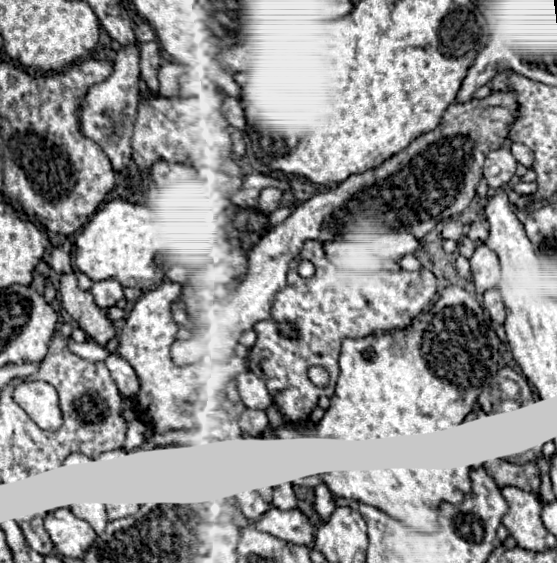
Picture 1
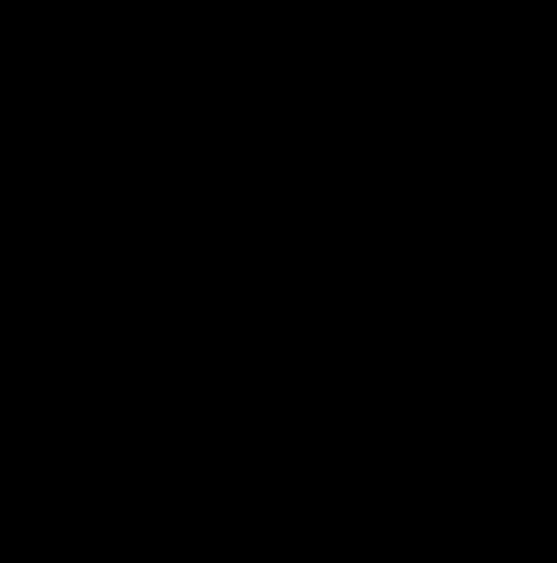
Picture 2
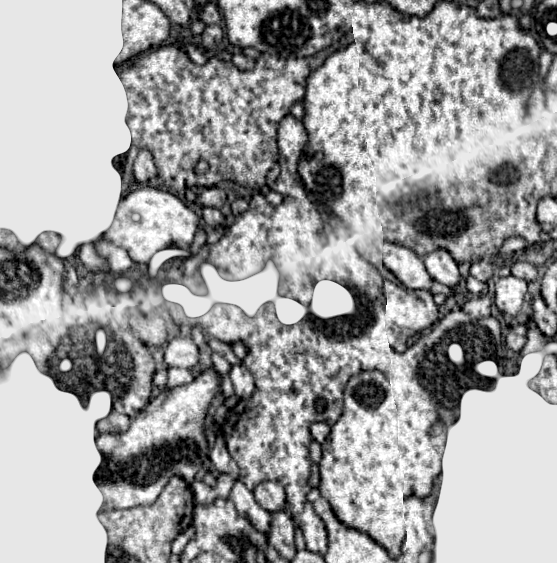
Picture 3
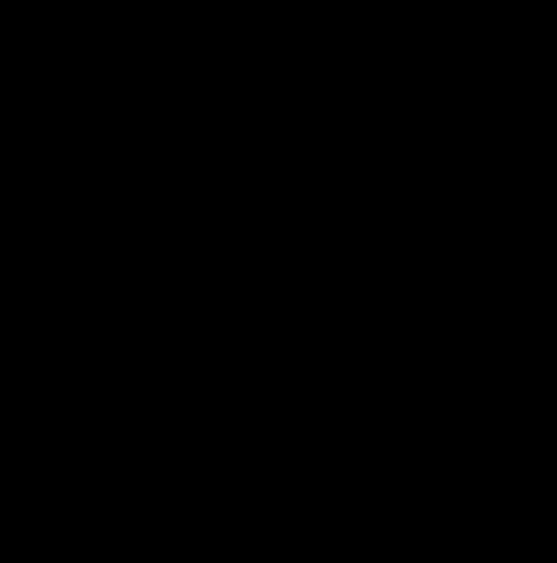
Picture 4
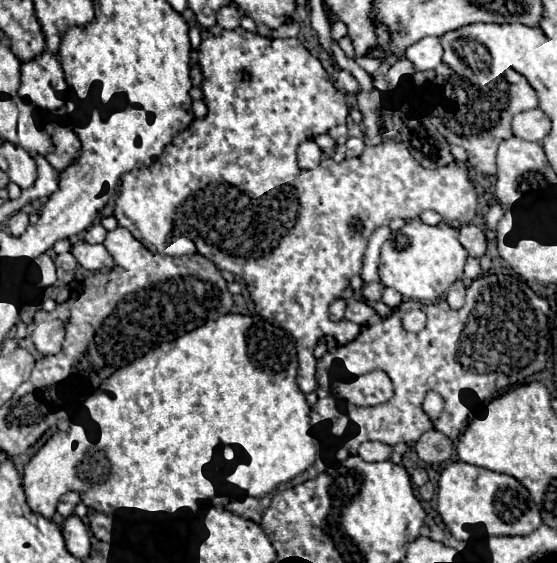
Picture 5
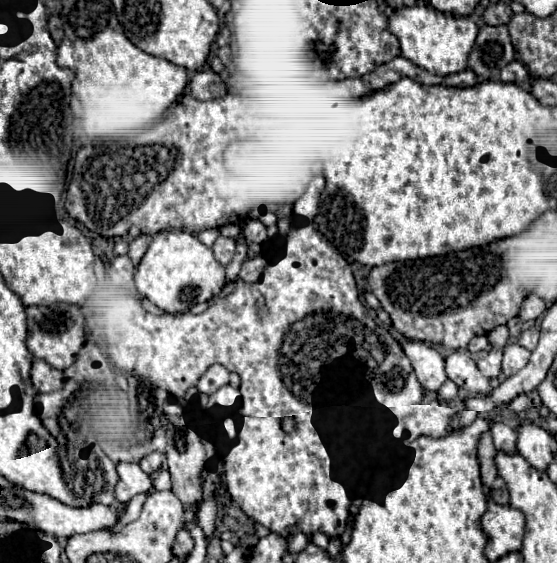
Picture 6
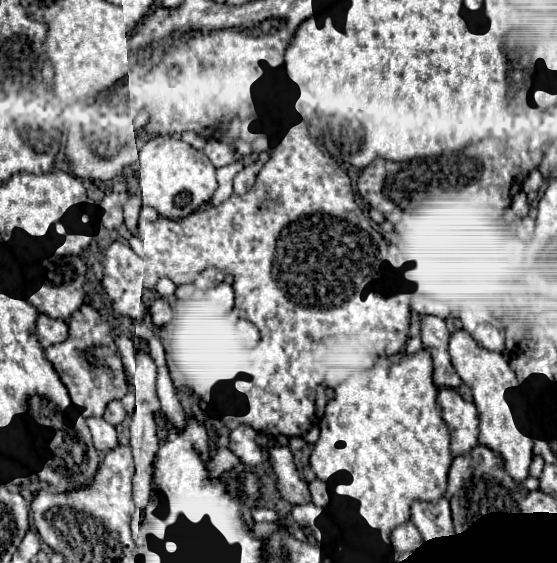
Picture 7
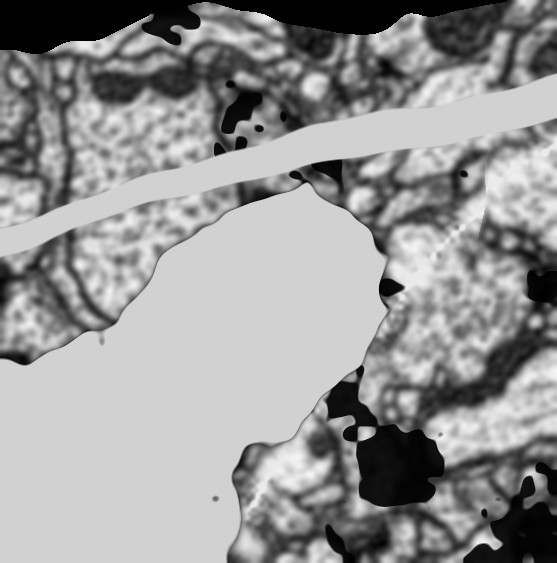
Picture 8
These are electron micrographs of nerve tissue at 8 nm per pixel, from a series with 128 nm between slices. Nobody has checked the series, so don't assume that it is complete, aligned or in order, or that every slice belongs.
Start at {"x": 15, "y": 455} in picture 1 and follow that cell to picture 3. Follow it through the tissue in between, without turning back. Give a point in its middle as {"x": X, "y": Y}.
{"x": 86, "y": 366}

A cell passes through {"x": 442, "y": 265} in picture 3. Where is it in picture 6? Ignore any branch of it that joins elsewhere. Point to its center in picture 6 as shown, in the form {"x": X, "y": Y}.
{"x": 460, "y": 370}

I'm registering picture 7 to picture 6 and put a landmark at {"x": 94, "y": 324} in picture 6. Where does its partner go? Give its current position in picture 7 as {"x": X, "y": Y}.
{"x": 90, "y": 274}

